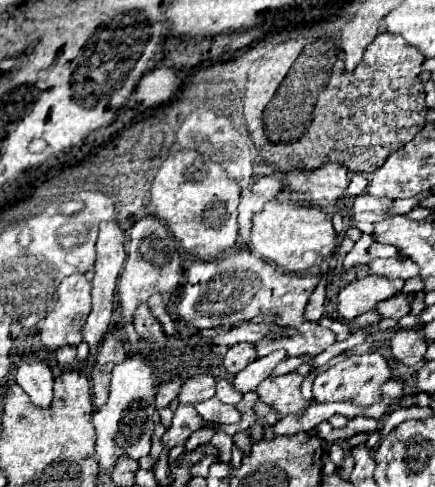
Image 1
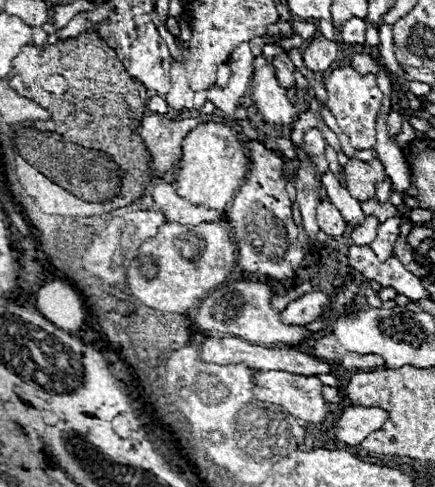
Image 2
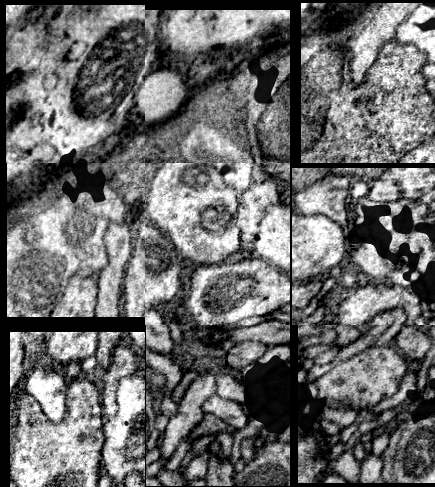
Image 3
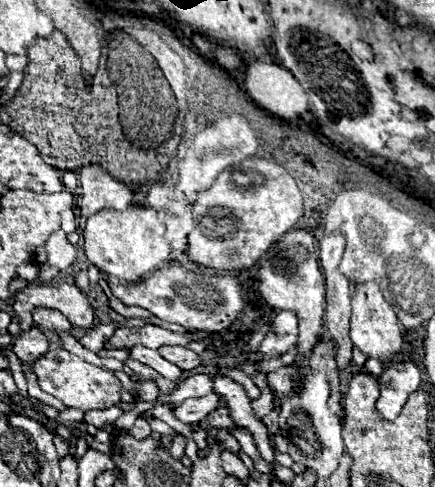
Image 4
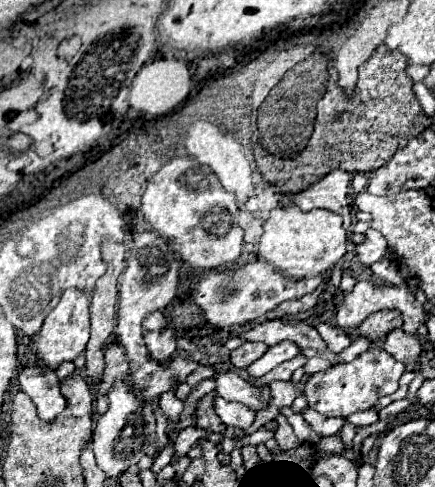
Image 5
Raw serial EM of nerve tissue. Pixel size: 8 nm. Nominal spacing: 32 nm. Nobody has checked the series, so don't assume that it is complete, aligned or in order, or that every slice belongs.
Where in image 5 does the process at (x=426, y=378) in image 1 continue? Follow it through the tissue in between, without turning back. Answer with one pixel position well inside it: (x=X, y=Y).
(x=432, y=391)

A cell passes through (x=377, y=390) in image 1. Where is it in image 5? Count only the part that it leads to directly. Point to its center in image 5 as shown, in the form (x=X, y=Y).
(x=351, y=387)

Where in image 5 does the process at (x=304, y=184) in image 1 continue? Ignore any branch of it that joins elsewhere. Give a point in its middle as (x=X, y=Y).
(x=332, y=193)

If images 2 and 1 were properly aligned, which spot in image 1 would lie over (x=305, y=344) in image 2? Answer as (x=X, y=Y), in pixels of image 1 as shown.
(x=117, y=331)

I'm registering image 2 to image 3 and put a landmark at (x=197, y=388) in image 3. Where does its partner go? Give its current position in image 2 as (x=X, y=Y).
(x=363, y=263)

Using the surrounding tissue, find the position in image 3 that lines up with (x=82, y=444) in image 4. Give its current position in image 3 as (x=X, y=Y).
(x=356, y=446)

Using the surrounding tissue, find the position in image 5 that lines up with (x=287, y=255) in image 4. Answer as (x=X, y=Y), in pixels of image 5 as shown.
(x=156, y=254)

